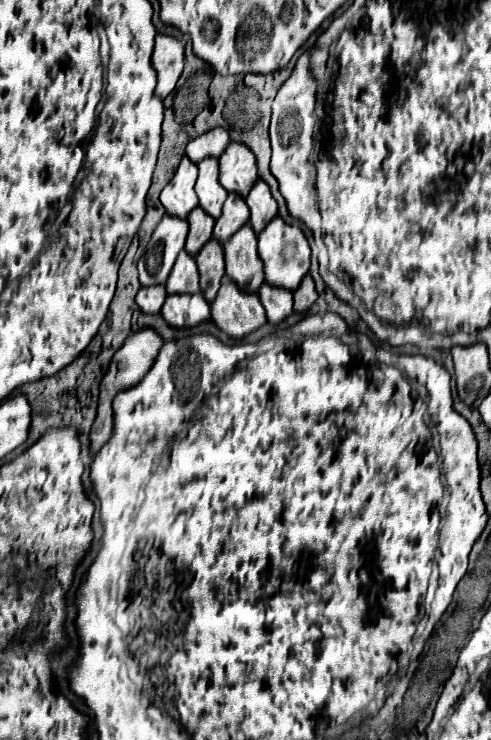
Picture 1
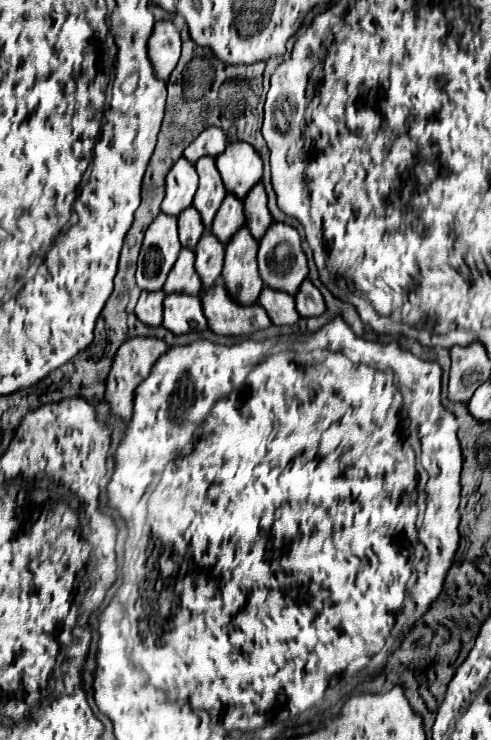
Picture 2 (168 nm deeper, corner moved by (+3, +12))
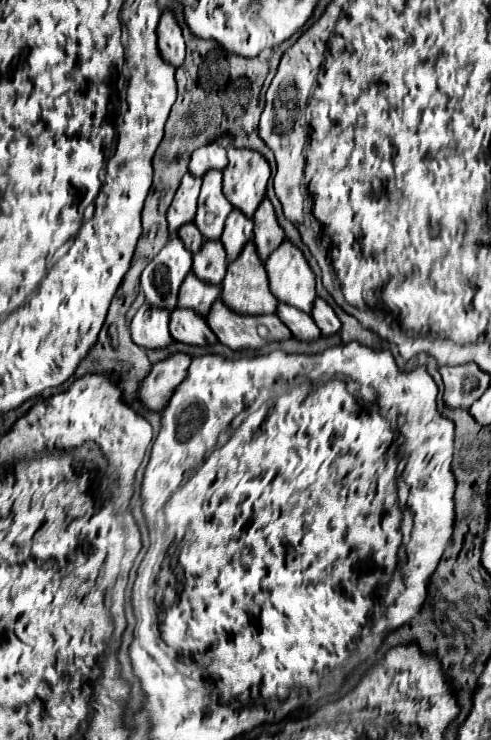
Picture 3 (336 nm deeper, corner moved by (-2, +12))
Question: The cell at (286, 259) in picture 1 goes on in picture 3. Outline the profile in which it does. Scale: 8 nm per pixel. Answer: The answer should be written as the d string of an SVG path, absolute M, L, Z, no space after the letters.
M283 240L279 248L271 252L265 260L265 270L269 276L269 288L279 302L311 312L315 292L315 276L303 256L303 252L291 242Z

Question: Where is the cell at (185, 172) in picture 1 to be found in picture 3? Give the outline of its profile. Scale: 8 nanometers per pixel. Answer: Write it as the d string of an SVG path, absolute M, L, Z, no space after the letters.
M187 172L183 176L183 180L181 180L177 192L175 192L175 198L169 206L169 212L167 212L169 232L177 232L183 224L193 220L195 208L197 208L199 188L201 188L201 178Z

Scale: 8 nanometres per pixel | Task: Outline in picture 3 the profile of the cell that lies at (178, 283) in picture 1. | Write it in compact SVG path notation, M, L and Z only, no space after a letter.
M193 272L187 274L185 282L179 288L177 296L177 306L179 308L193 308L201 316L207 316L213 300L217 300L221 294L221 288L215 284L205 284Z

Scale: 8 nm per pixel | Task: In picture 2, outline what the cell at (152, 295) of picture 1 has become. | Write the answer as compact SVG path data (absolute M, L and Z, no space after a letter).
M142 292L140 300L136 304L136 318L150 328L156 328L162 324L162 302L164 302L164 292Z

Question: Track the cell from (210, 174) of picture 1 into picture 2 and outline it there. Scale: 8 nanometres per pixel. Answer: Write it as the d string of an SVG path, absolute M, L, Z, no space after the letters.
M204 156L196 162L196 170L200 176L200 188L194 196L194 208L202 216L202 224L206 228L212 226L212 220L226 196L220 174L216 172L216 162L210 156Z

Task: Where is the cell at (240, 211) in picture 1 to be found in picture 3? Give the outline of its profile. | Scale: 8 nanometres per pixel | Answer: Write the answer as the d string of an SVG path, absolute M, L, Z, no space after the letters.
M235 208L227 216L225 230L221 236L221 242L223 242L225 252L227 252L227 262L235 260L239 256L241 248L245 246L245 242L249 242L251 238L253 238L253 220Z

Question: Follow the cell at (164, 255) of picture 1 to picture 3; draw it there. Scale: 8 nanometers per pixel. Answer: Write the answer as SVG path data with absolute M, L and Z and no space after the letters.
M171 234L161 252L145 266L141 274L141 290L149 304L173 310L177 306L177 292L187 272L191 270L193 254L185 248L177 234Z

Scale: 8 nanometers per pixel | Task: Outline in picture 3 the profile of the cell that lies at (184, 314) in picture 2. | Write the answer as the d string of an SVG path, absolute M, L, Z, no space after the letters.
M175 308L171 312L169 330L171 330L171 336L183 344L203 346L203 344L217 342L217 336L213 334L205 318L191 308Z

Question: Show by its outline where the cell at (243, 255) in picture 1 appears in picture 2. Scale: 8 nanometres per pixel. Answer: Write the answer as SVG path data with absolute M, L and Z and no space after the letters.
M240 228L232 240L226 244L226 258L224 258L224 286L232 300L250 306L258 302L258 296L264 288L264 282L258 276L256 264L258 242L248 232L248 228Z

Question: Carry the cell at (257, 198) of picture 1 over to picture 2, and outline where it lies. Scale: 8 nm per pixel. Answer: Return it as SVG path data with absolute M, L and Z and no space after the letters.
M258 182L256 188L252 188L248 198L244 200L244 214L246 214L248 230L252 232L252 236L256 240L260 240L260 236L264 236L264 232L274 222L268 206L266 206L266 192L264 192L262 182Z

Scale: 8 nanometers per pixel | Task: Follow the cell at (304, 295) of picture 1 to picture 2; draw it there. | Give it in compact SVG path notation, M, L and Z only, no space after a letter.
M304 280L304 284L300 286L300 292L294 298L296 298L296 310L304 318L322 316L326 312L324 298L322 298L322 294L318 292L318 288L310 280Z

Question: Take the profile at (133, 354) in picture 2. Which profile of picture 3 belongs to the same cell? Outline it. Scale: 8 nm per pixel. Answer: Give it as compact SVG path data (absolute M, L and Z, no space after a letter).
M183 352L169 354L165 360L159 360L151 366L149 374L137 386L137 400L153 412L159 412L169 400L169 392L185 378L185 368L189 366L191 356Z

